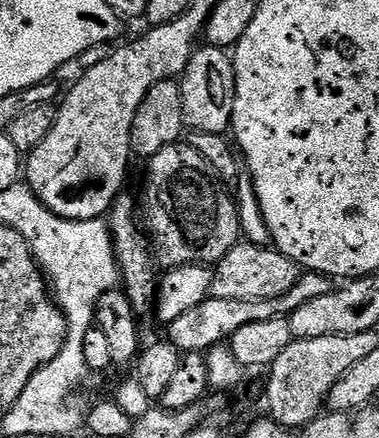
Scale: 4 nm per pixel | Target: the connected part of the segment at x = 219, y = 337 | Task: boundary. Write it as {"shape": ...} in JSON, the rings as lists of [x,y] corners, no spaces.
{"shape":[[[305,273],[297,281],[294,288],[290,288],[288,294],[281,298],[271,298],[270,300],[226,300],[225,298],[214,298],[209,296],[202,300],[202,304],[197,304],[194,308],[182,312],[177,318],[171,319],[167,324],[167,341],[176,347],[177,351],[186,354],[199,354],[207,352],[213,346],[227,343],[242,324],[254,324],[254,320],[270,320],[287,315],[289,312],[297,310],[306,300],[314,300],[318,296],[326,296],[330,289],[329,279],[322,274]]]}

